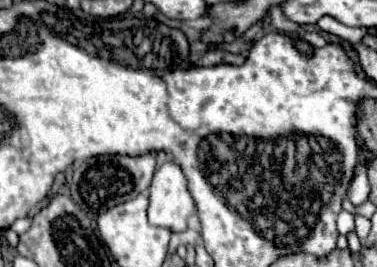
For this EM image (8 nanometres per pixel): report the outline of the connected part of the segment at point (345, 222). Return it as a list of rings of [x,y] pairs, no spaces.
[[[342,211],[338,215],[338,231],[340,235],[348,235],[350,231],[354,231],[354,215],[348,211]]]

